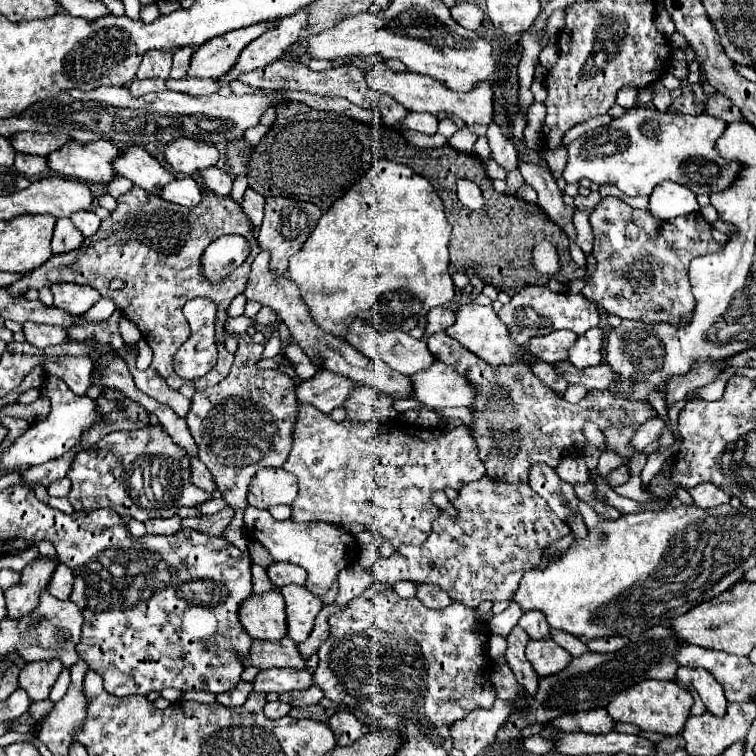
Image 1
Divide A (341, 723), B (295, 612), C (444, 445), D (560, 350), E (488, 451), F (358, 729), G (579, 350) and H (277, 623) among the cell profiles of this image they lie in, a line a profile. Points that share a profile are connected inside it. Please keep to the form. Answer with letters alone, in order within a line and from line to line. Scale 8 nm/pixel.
A F
B
C
D
E
G
H

